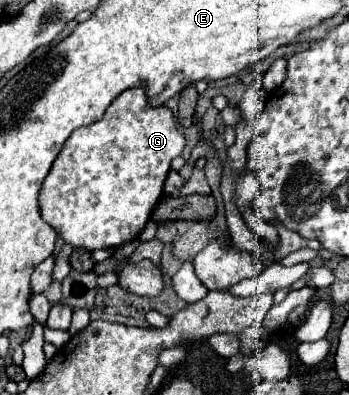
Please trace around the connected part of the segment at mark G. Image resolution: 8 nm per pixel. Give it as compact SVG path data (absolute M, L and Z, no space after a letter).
M128 88L104 112L104 116L88 126L78 128L62 146L40 190L40 216L54 228L58 238L86 252L102 248L118 248L138 238L150 214L164 192L170 162L182 156L186 146L184 134L176 130L174 114L168 106L150 106L146 88Z

